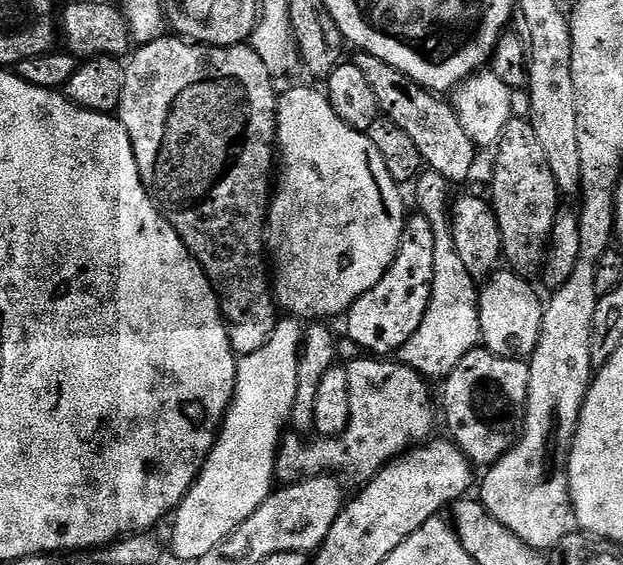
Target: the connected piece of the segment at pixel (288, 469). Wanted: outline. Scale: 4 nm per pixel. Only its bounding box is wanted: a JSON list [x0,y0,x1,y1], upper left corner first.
[275,355,433,483]

